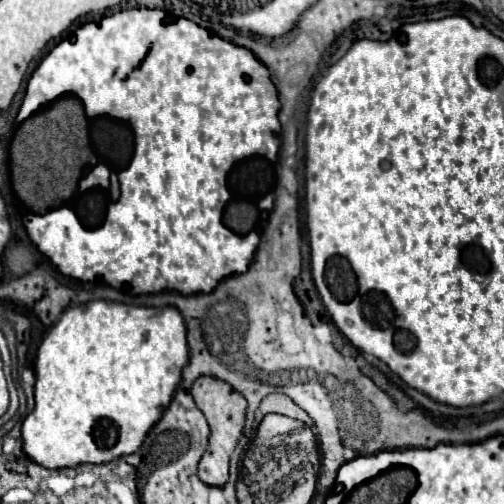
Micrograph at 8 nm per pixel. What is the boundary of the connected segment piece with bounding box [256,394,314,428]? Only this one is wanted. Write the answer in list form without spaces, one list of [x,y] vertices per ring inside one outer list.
[[[270,394],[270,396],[266,396],[262,400],[258,412],[256,412],[256,422],[260,422],[270,412],[276,412],[276,414],[282,414],[282,416],[288,416],[288,418],[294,418],[294,420],[300,420],[300,422],[304,422],[310,428],[314,426],[312,420],[310,420],[310,416],[300,406],[296,406],[286,394]]]

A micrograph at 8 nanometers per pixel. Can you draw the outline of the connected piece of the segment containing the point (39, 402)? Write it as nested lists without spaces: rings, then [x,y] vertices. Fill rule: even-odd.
[[[94,300],[88,304],[78,304],[72,308],[66,308],[60,316],[60,320],[50,328],[46,338],[42,340],[38,348],[38,358],[36,358],[36,386],[34,386],[34,396],[36,396],[36,406],[34,412],[26,416],[22,424],[22,442],[24,442],[24,454],[30,456],[36,464],[46,466],[46,468],[72,468],[78,464],[106,464],[112,462],[124,454],[136,452],[148,430],[160,420],[164,414],[164,406],[168,408],[180,380],[182,380],[182,368],[188,362],[188,342],[186,342],[186,324],[182,314],[174,306],[164,306],[164,308],[150,308],[150,306],[134,306],[134,304],[122,304],[122,302],[108,302],[108,300]]]

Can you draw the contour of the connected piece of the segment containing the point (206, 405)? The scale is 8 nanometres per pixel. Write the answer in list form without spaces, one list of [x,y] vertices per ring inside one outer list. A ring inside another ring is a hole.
[[[200,376],[194,382],[192,398],[194,398],[196,406],[202,410],[202,414],[206,416],[210,430],[212,430],[208,452],[202,456],[200,466],[198,466],[200,480],[208,486],[224,486],[228,482],[230,456],[242,436],[242,428],[244,428],[244,420],[246,420],[246,400],[230,384],[226,384],[224,380],[212,378],[212,376]]]

